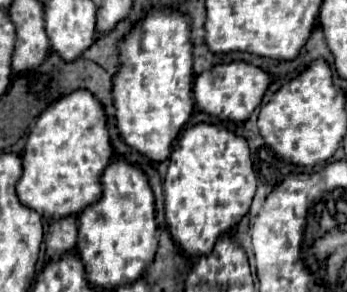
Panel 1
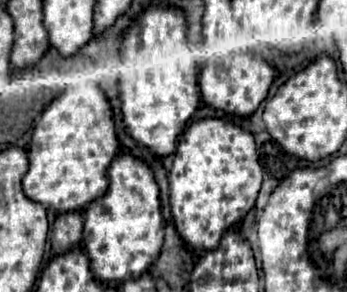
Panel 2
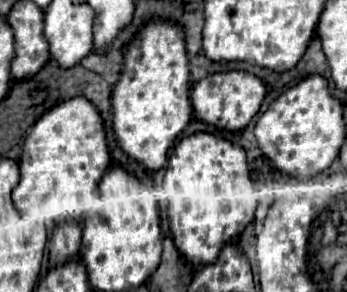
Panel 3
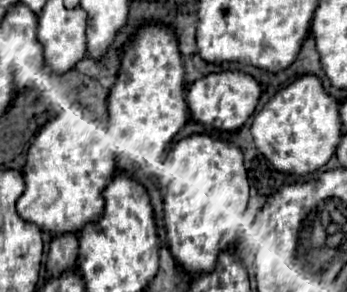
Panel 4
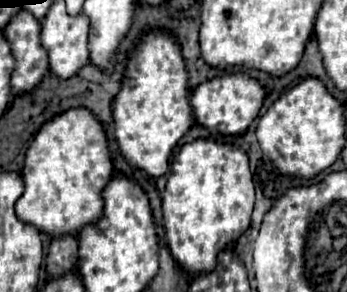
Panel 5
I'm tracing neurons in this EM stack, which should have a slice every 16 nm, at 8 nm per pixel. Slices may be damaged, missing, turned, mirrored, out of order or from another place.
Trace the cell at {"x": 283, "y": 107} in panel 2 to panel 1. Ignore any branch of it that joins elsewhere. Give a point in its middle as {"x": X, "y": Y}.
{"x": 306, "y": 122}

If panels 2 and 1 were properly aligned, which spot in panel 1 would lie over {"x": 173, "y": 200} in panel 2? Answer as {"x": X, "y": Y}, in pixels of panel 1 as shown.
{"x": 168, "y": 207}

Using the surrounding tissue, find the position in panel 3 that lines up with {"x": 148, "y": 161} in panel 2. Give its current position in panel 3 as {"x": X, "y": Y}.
{"x": 139, "y": 174}

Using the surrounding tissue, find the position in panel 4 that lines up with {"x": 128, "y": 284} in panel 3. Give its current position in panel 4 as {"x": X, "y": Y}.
{"x": 126, "y": 291}

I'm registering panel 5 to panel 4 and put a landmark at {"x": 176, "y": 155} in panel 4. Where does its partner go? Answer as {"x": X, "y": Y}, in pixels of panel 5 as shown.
{"x": 182, "y": 158}

